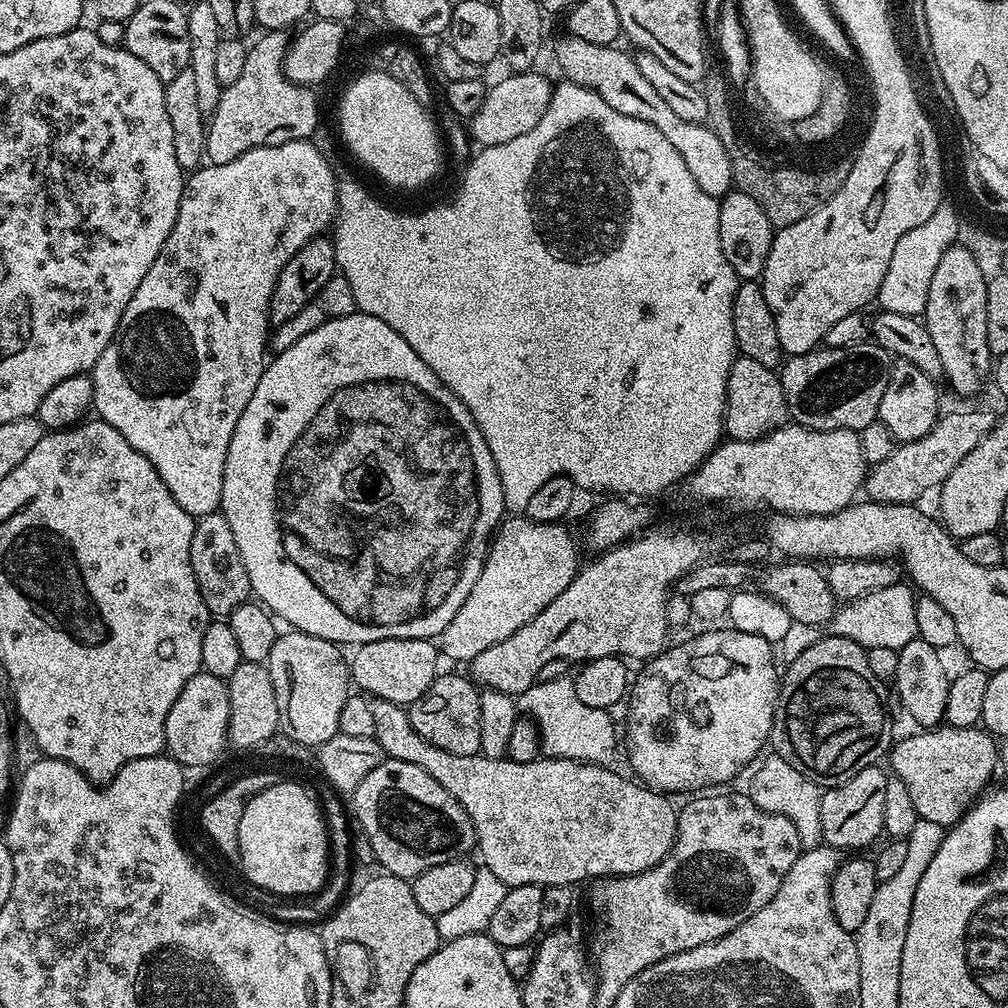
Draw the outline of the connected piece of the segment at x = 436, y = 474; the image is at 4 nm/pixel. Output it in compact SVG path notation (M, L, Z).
M357 310L353 316L325 319L324 324L318 326L318 330L310 330L310 334L306 334L306 338L298 338L298 342L294 342L294 346L290 346L290 350L275 353L267 361L262 378L258 378L254 398L250 398L250 402L246 402L246 410L242 410L242 418L238 418L238 426L234 426L234 438L230 438L230 450L226 454L219 511L223 512L226 522L230 522L230 531L234 534L234 542L238 542L238 554L242 554L246 574L250 578L255 599L259 603L279 617L281 621L284 619L288 626L295 631L326 638L331 644L337 646L345 646L344 644L359 646L366 642L385 640L386 638L427 640L439 637L440 633L446 630L446 626L450 626L450 618L454 618L454 614L458 614L458 606L462 606L462 602L466 602L466 594L470 594L474 582L478 582L478 574L482 574L484 559L488 556L488 545L497 531L506 509L502 482L498 478L498 470L494 458L490 454L490 446L486 446L486 438L482 438L482 430L478 430L470 410L466 410L464 403L441 382L438 374L434 374L434 370L430 370L430 366L426 366L426 362L422 362L422 358L418 358L418 354L414 354L414 346L410 346L410 342L406 342L406 338L402 338L402 334L390 330L390 326L386 326L386 322L382 322L382 318L368 316Z

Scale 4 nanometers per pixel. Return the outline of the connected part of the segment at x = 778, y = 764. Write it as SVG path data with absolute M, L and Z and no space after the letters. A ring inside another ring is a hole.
M775 754L768 755L755 765L756 773L752 776L752 785L746 788L747 795L752 797L756 807L770 814L780 814L782 818L788 818L790 822L794 822L794 830L798 830L801 849L821 847L824 835L820 813L822 795L820 785L810 782L806 774L794 770L794 766L790 766L790 762L786 762L782 757Z

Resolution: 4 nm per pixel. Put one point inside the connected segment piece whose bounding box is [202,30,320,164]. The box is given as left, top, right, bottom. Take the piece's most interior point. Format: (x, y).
(261, 109)

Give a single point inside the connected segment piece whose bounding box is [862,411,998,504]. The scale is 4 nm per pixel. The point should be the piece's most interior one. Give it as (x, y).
(911, 470)

